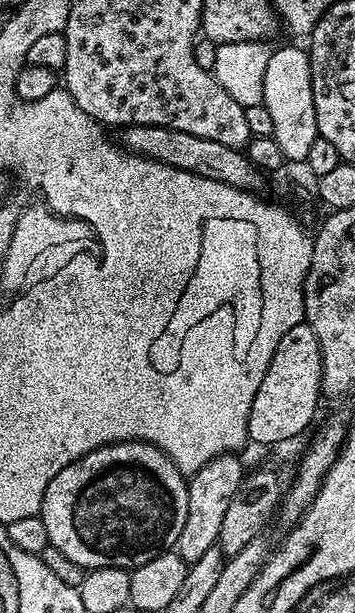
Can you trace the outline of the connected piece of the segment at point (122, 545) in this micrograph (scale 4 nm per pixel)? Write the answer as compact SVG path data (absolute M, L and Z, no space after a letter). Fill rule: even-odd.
M130 439L127 443L110 443L104 447L98 447L89 453L85 453L85 457L65 465L65 469L61 469L61 473L57 473L57 477L53 477L53 481L49 481L49 485L45 489L43 504L39 510L39 514L43 516L45 521L45 529L49 533L51 546L56 547L61 553L65 553L65 557L69 557L69 561L77 561L77 565L81 565L84 569L93 567L134 569L145 565L145 561L153 561L153 557L157 557L165 548L174 548L177 533L181 533L181 525L185 525L186 512L187 479L179 472L177 465L160 447L155 447L151 443L143 443L140 439Z

